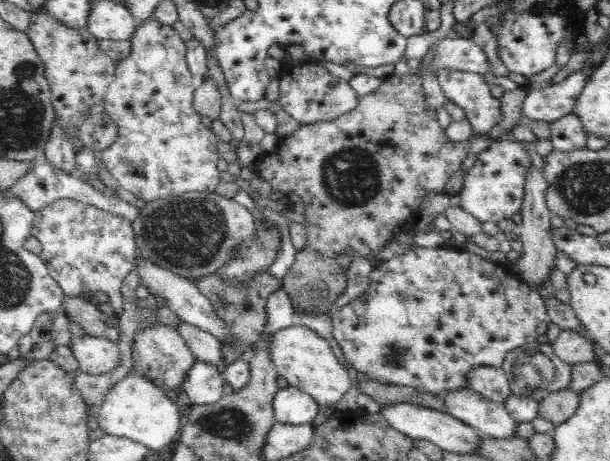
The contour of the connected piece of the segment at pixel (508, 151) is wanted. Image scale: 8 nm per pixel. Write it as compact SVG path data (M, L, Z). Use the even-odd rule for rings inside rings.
M492 141L490 149L480 151L478 161L474 163L472 169L468 169L468 175L464 177L464 187L458 193L462 199L462 209L472 213L476 219L482 223L486 221L506 221L514 213L522 209L524 201L524 181L526 181L526 171L534 167L526 153L522 151L520 143L498 143Z

